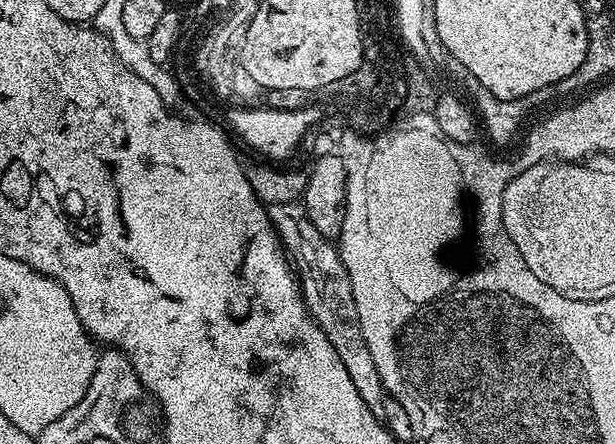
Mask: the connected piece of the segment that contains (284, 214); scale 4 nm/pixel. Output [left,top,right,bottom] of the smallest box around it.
[267,204,387,414]

